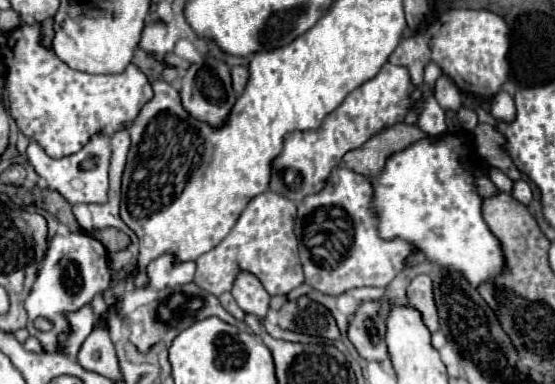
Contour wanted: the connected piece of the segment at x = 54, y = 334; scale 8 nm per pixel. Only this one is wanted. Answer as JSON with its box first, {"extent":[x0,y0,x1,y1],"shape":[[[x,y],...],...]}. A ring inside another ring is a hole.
{"extent":[25,231,139,353],"shape":[[[79,231],[79,233],[69,233],[69,235],[55,235],[49,241],[49,249],[47,249],[47,255],[41,263],[39,277],[37,277],[29,297],[25,299],[25,309],[29,315],[29,321],[27,321],[29,335],[33,335],[41,341],[41,347],[45,353],[59,353],[61,351],[59,349],[59,335],[69,333],[69,323],[67,323],[65,313],[77,311],[77,309],[89,305],[97,293],[105,293],[109,289],[111,281],[115,281],[115,279],[129,281],[137,273],[139,273],[137,263],[131,263],[129,267],[113,271],[109,267],[109,261],[107,261],[107,249],[95,237],[91,237],[87,233]],[[37,317],[51,319],[53,329],[49,333],[37,331],[33,327],[33,321]]]}

